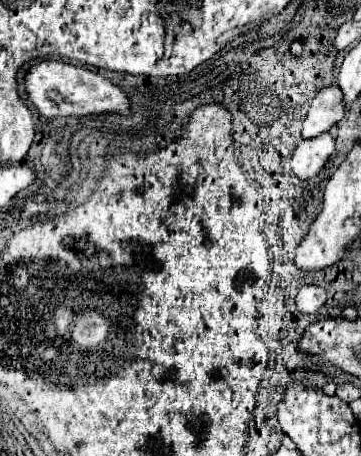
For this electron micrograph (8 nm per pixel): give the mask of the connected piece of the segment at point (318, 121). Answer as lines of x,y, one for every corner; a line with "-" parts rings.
337,84
321,88
311,100
309,112
303,120
303,138
315,138
321,132
327,132
335,122
343,118
341,90

